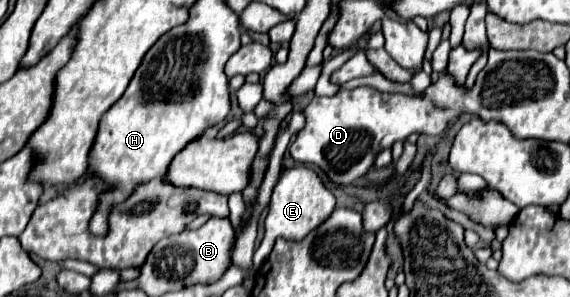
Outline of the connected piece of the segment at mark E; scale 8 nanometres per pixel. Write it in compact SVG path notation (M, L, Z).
M298 166L298 168L284 170L284 174L280 176L278 184L274 186L274 192L270 198L270 208L268 208L268 216L266 216L266 236L254 252L254 270L258 270L264 264L264 260L268 258L266 252L272 250L276 238L282 236L288 240L302 240L306 234L316 230L316 226L320 226L320 222L324 222L324 218L328 218L332 214L334 204L336 204L336 200L334 200L332 192L324 186L322 178L312 168Z

